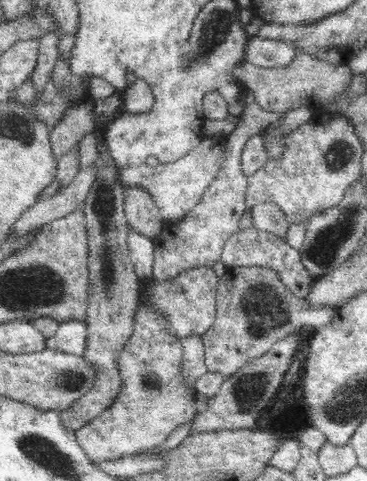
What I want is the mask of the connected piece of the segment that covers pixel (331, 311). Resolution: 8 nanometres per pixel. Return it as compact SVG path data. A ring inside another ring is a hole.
M234 267L227 269L219 277L216 296L216 315L212 327L203 333L205 366L208 372L220 372L225 378L234 375L241 367L264 355L277 341L288 334L300 331L303 325L310 325L314 330L328 325L335 316L336 308L328 305L310 307L307 299L302 299L280 280L278 271L270 267Z

